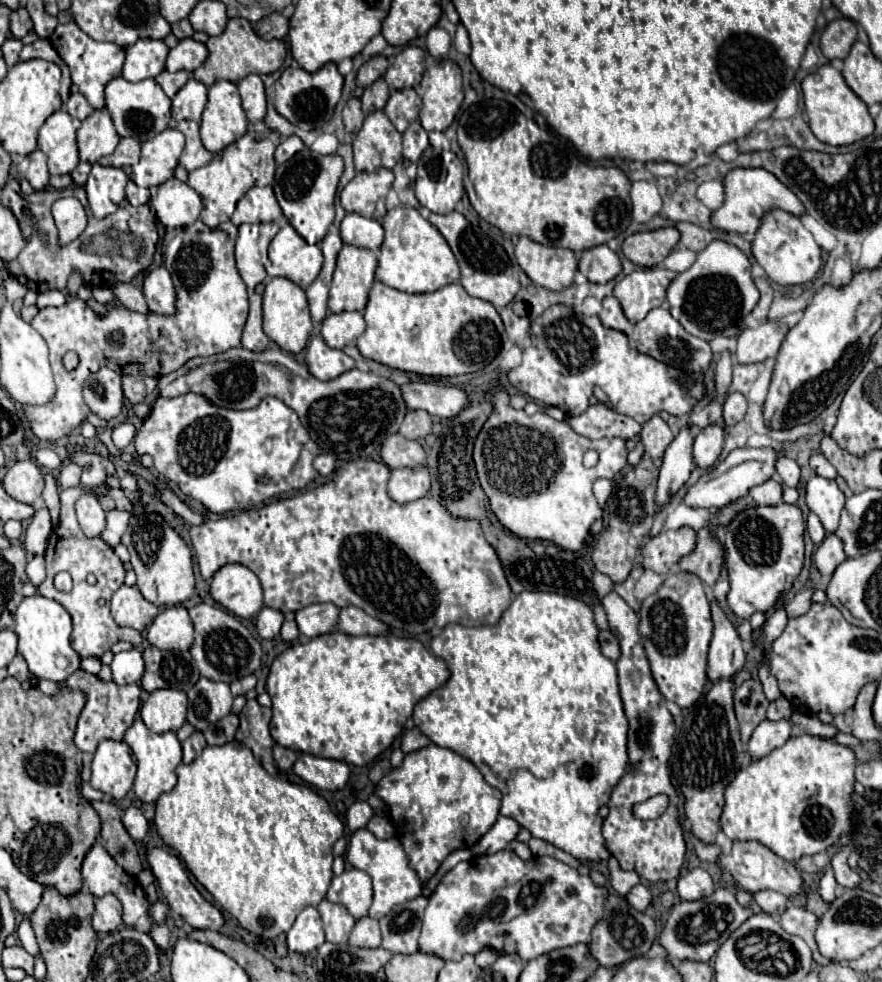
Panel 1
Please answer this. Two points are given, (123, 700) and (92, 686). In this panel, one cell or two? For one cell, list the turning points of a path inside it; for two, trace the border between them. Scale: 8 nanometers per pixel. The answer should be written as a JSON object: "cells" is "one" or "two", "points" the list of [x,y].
{"cells":"one","points":[[120,707],[112,688]]}

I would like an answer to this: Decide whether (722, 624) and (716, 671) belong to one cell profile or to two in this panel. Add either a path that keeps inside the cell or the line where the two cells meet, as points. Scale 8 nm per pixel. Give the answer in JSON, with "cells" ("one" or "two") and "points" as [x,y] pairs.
{"cells":"one","points":[[714,661]]}

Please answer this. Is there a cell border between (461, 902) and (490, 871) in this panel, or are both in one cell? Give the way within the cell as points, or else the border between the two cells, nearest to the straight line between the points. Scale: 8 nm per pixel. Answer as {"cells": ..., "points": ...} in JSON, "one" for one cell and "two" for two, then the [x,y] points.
{"cells":"one","points":[[488,898]]}

